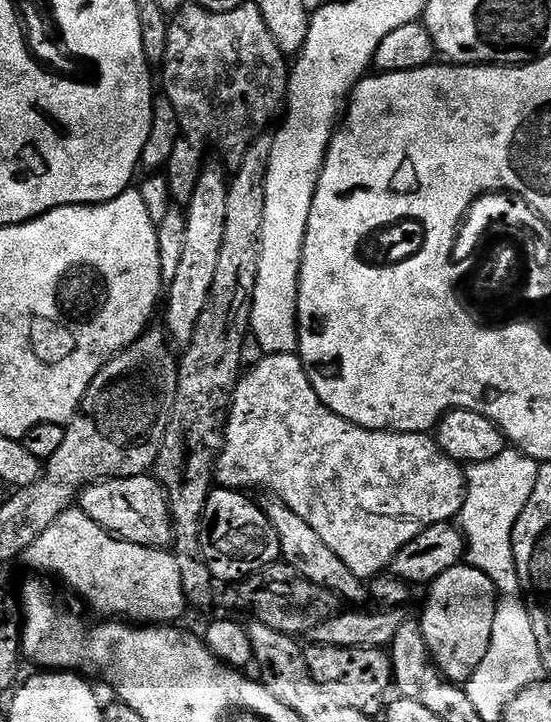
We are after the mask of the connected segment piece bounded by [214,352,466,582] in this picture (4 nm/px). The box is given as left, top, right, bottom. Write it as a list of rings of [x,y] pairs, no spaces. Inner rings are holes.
[[[291,352],[282,354],[265,354],[262,362],[258,362],[253,368],[247,369],[236,382],[236,387],[232,390],[232,405],[228,407],[226,413],[226,423],[224,425],[224,449],[220,451],[220,459],[216,461],[216,470],[214,480],[217,485],[225,488],[234,488],[237,490],[247,489],[247,484],[252,488],[265,488],[275,499],[280,500],[302,522],[306,522],[358,574],[361,580],[367,582],[373,576],[379,576],[391,565],[393,558],[422,530],[426,530],[435,524],[447,524],[455,521],[460,515],[460,507],[464,504],[464,490],[466,487],[466,472],[461,465],[452,460],[441,448],[436,445],[435,439],[431,435],[422,432],[375,432],[369,428],[363,428],[357,424],[352,424],[346,418],[334,414],[318,398],[314,386],[308,377],[308,371],[304,369],[304,363],[300,360],[299,355]]]

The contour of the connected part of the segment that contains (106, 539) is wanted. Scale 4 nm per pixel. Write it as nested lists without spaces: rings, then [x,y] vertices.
[[[69,510],[64,512],[38,537],[26,553],[26,561],[32,568],[45,568],[56,572],[64,584],[69,584],[90,607],[101,612],[104,618],[123,618],[128,622],[147,622],[152,626],[168,626],[183,614],[189,602],[182,590],[182,574],[178,574],[178,562],[171,551],[162,548],[147,548],[119,540],[94,522],[84,512]]]

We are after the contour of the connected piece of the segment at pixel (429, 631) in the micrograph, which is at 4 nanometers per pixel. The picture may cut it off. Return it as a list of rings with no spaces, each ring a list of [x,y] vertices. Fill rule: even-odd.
[[[461,562],[427,585],[426,592],[428,597],[424,600],[424,609],[420,612],[418,623],[422,638],[426,638],[432,661],[450,683],[457,686],[467,685],[474,670],[482,666],[486,650],[490,650],[498,599],[494,582],[490,582],[490,578],[482,574],[482,570]]]

